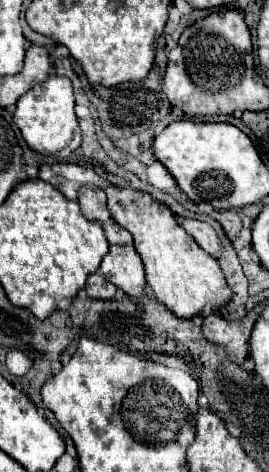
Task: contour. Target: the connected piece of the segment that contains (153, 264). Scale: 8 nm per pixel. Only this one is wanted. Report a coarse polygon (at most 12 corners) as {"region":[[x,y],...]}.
{"region":[[108,187],[148,287],[176,317],[230,301],[218,261],[168,205]]}

